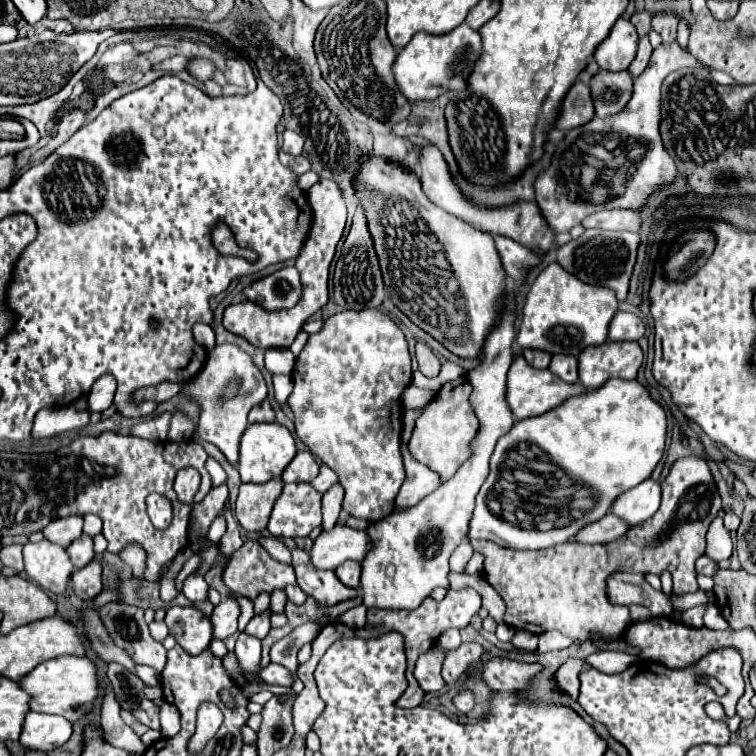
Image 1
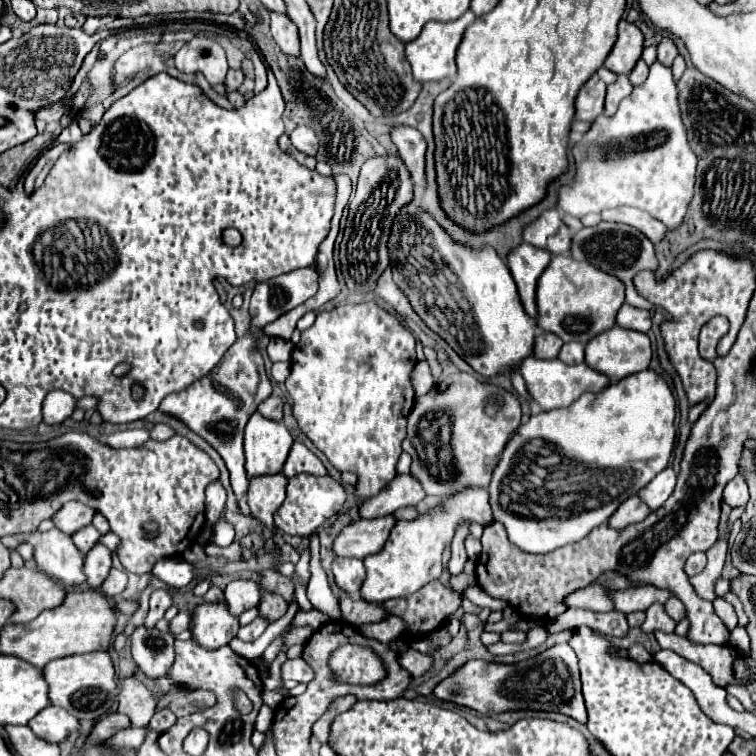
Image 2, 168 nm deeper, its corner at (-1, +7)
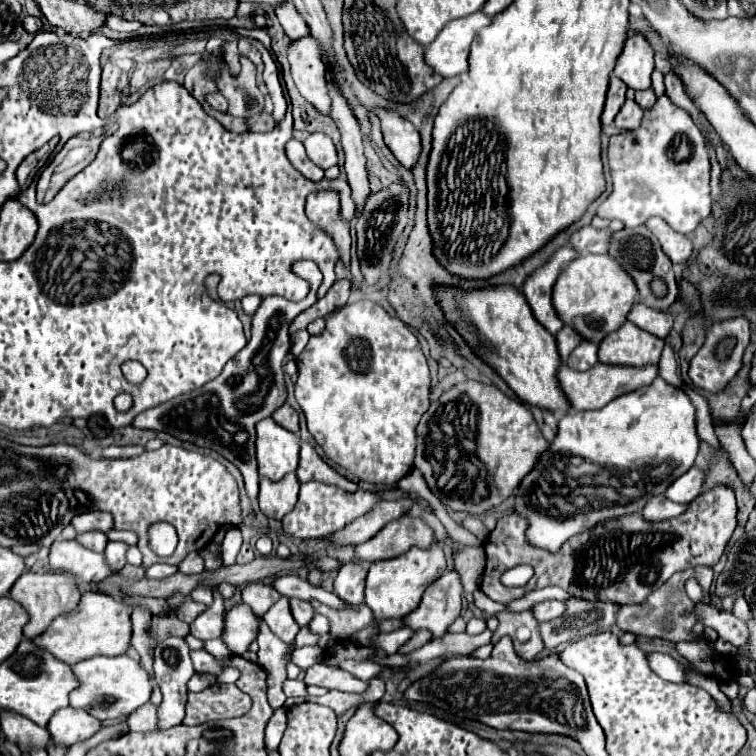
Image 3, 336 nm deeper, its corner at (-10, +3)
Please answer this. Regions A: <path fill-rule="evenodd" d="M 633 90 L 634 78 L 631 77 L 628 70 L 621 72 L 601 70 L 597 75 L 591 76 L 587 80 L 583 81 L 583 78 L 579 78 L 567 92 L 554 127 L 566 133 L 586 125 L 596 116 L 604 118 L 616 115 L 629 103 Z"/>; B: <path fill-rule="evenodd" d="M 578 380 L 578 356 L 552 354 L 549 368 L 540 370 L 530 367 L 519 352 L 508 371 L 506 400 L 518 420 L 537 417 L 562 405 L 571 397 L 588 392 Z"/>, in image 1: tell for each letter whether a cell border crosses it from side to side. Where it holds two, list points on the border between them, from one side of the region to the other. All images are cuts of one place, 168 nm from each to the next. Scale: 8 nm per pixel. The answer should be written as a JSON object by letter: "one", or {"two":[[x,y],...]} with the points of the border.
{"A":{"two":[[587,80],[592,98],[596,115]]},"B":{"two":[[549,368],[555,375],[567,383],[577,381]]}}

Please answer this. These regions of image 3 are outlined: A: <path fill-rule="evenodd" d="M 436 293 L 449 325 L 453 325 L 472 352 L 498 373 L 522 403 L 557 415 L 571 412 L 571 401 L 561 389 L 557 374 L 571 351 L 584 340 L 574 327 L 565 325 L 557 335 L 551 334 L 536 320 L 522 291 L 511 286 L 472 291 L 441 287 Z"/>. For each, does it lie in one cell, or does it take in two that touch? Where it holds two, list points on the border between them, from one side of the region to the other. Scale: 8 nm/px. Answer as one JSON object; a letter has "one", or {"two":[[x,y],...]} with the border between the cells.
{"A":{"two":[[555,335],[556,347],[562,362]]}}

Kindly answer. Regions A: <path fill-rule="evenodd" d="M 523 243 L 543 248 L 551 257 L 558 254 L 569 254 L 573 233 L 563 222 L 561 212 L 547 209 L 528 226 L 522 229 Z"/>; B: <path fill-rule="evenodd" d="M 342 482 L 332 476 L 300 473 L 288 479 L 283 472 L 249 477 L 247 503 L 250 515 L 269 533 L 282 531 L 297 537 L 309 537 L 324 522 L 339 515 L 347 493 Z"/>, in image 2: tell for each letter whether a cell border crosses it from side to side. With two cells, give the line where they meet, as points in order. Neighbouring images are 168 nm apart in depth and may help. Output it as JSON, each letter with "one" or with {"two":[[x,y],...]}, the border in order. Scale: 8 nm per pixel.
{"A":"one","B":{"two":[[289,479],[286,484],[284,499],[273,514],[273,524],[276,529]]}}

